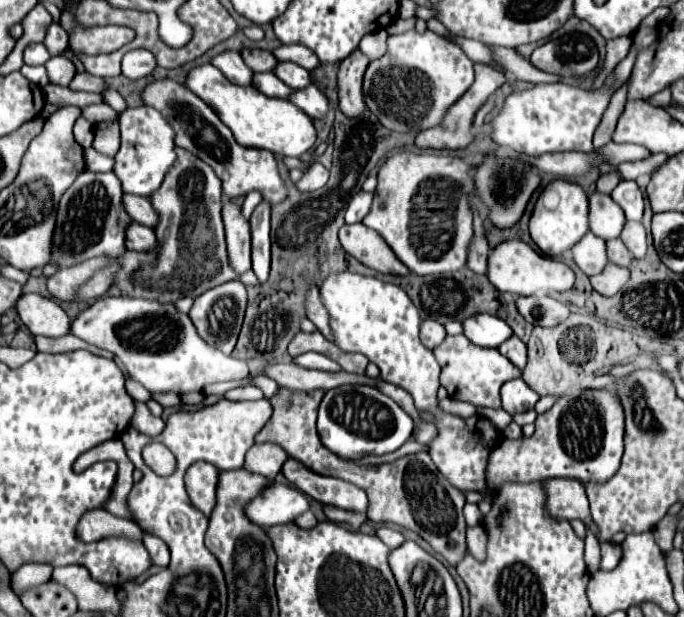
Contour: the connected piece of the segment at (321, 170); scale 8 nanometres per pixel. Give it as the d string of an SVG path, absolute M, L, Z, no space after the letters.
M311 163L311 165L303 171L303 177L295 183L295 187L297 187L299 191L309 193L309 191L321 189L321 187L327 183L327 179L329 179L329 171L327 171L321 163Z

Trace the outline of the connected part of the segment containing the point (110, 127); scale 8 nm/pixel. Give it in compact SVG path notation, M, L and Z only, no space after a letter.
M107 121L95 125L95 141L93 147L97 153L115 157L119 151L119 123L117 121Z

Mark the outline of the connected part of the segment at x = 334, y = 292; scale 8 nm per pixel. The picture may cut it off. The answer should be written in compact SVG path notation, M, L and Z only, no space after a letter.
M333 273L321 283L321 297L331 315L331 329L337 347L349 353L363 353L381 369L381 379L403 387L415 401L419 411L431 415L451 415L439 409L439 363L435 355L421 343L421 317L405 291L393 283L357 273Z

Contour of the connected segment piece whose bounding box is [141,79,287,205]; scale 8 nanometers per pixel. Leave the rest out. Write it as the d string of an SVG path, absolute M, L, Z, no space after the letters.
M157 79L141 91L141 101L143 101L143 105L155 107L167 119L167 123L175 131L177 147L191 151L201 161L205 161L207 165L213 167L215 175L223 183L223 193L229 199L247 195L249 191L261 191L263 199L269 201L271 205L279 203L279 199L285 199L287 189L277 173L277 161L275 161L273 153L261 151L261 157L255 163L249 163L245 159L245 147L235 143L229 127L225 127L221 123L221 119L215 115L215 111L203 99L193 95L193 91L189 91L185 85L181 85L173 79Z

